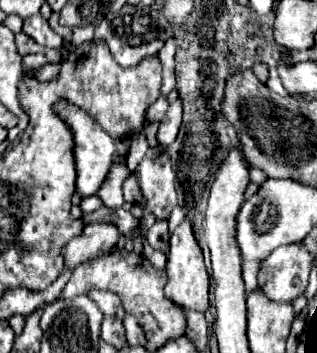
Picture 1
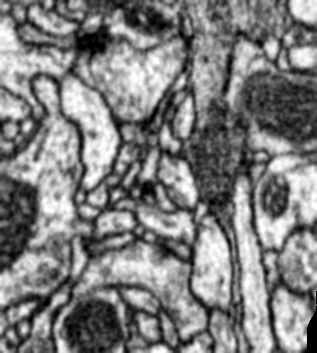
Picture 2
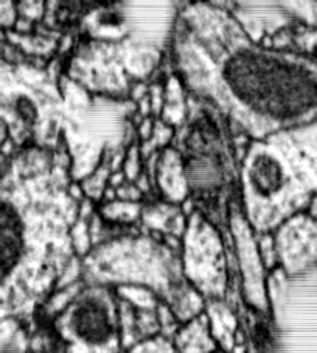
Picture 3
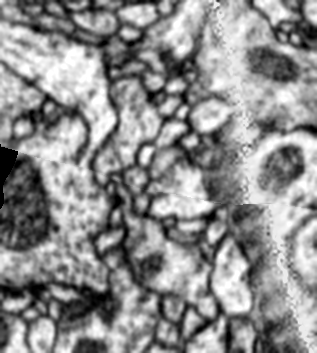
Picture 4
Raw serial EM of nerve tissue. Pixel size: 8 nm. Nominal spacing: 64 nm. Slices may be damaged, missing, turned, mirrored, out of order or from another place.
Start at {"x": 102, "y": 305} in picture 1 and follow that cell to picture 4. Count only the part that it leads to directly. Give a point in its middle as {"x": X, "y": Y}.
{"x": 174, "y": 309}

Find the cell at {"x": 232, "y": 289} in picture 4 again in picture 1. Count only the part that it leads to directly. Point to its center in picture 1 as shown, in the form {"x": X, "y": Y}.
{"x": 188, "y": 281}

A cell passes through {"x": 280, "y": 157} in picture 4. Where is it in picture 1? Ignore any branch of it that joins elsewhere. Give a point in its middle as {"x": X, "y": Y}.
{"x": 286, "y": 212}

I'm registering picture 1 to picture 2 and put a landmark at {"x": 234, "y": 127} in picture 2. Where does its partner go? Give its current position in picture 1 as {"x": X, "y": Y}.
{"x": 224, "y": 140}

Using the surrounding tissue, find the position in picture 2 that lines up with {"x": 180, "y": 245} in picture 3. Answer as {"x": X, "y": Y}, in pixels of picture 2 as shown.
{"x": 190, "y": 258}

